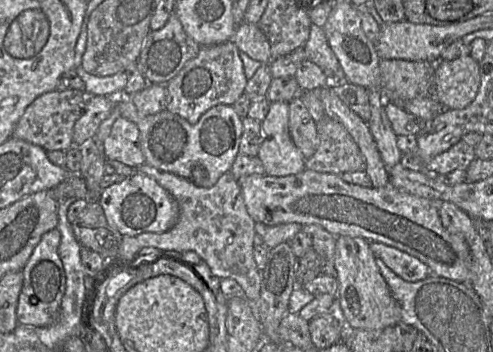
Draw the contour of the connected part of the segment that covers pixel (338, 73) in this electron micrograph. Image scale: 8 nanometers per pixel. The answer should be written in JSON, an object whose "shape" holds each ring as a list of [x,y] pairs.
{"shape":[[[312,23],[309,39],[303,49],[307,60],[319,66],[328,77],[328,86],[332,87],[348,82],[335,53],[328,44],[323,28]]]}

